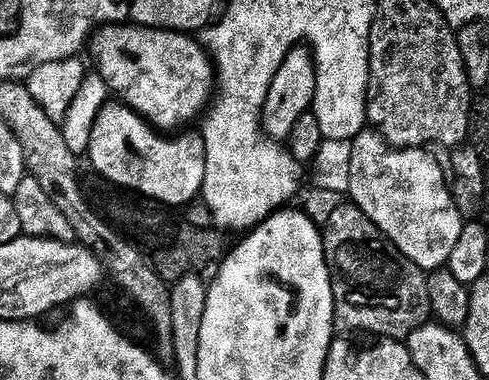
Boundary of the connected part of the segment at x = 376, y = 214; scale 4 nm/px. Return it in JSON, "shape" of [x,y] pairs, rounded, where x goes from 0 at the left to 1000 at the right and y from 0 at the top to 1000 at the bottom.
{"shape":[[[859,392],[859,450],[826,450],[826,461],[814,461],[818,450],[810,450],[810,461],[802,471],[826,471],[826,497],[818,492],[822,482],[814,476],[798,476],[798,497],[793,508],[773,508],[761,497],[732,497],[732,503],[748,503],[732,508],[736,526],[726,542],[748,568],[765,582],[765,592],[793,632],[810,647],[818,663],[838,687],[847,687],[847,697],[855,697],[871,718],[902,711],[914,695],[916,679],[928,658],[928,645],[945,618],[947,597],[953,589],[949,574],[937,561],[937,550],[924,526],[924,497],[918,474],[912,468],[912,450],[900,442],[900,429],[873,395]]]}

